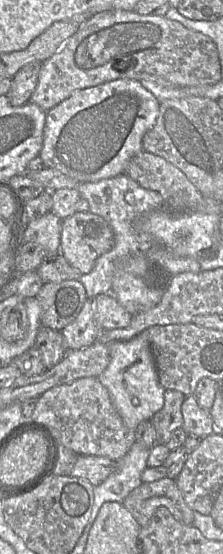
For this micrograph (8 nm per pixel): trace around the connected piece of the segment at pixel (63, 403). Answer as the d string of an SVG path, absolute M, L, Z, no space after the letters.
M98 377L80 378L47 390L38 398L31 420L36 426L46 428L58 447L64 446L78 455L103 456L117 461L136 442L135 430L125 425Z

